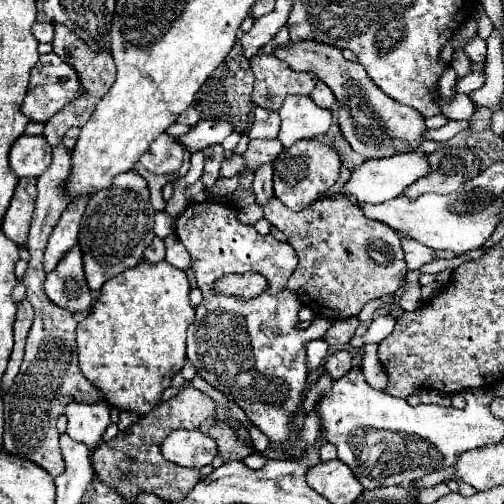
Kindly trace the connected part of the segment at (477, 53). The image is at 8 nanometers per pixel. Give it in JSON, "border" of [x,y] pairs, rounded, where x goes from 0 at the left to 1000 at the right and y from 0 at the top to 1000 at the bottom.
{"border":[[[942,73],[942,77],[935,77],[931,85],[927,85],[927,93],[923,93],[923,105],[931,109],[931,117],[938,121],[938,125],[958,125],[962,121],[962,105],[966,105],[966,89],[962,89],[962,81],[954,77],[954,73]]]}

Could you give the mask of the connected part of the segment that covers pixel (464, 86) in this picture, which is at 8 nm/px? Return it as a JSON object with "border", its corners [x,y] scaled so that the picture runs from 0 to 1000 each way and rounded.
{"border":[[[954,141],[954,145],[931,145],[927,153],[907,157],[903,177],[907,177],[907,185],[935,185],[935,181],[958,173],[958,169],[962,169],[962,145]]]}

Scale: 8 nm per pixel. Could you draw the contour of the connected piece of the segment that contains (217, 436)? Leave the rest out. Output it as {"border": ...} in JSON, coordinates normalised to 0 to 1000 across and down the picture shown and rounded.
{"border":[[[419,827],[407,839],[399,839],[395,855],[403,863],[415,863],[415,867],[427,871],[431,899],[435,899],[435,907],[446,919],[454,919],[454,915],[482,915],[494,899],[502,899],[502,891],[490,879],[474,875],[466,867],[462,851],[450,839],[438,839],[431,827]]]}

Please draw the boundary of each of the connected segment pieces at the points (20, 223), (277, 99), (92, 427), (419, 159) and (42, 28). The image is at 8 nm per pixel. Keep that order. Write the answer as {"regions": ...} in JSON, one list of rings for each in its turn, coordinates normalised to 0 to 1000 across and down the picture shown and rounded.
{"regions":[[[[65,351],[38,355],[22,407],[2,438],[6,462],[34,486],[54,482],[54,454],[58,454],[62,423],[65,423],[65,407],[69,407],[69,367],[73,367],[73,355],[65,355]]],[[[506,109],[494,117],[506,145],[502,204],[550,220],[573,188],[613,188],[629,169],[625,145],[593,145],[546,109]]],[[[208,796],[188,800],[188,804],[141,800],[133,804],[129,823],[137,831],[133,863],[145,875],[173,883],[173,891],[185,899],[204,879],[204,859],[220,839],[212,800]]],[[[827,304],[780,308],[768,315],[728,315],[696,339],[692,359],[681,367],[681,375],[685,375],[681,387],[708,403],[760,403],[760,399],[792,391],[796,379],[808,367],[815,367],[819,359],[827,359],[831,351],[839,351],[847,343],[847,335],[851,335],[847,312],[827,308]]],[[[73,46],[73,50],[65,54],[65,69],[69,69],[81,85],[97,85],[97,81],[105,77],[105,69],[109,69],[109,54],[105,54],[105,46]]]]}

